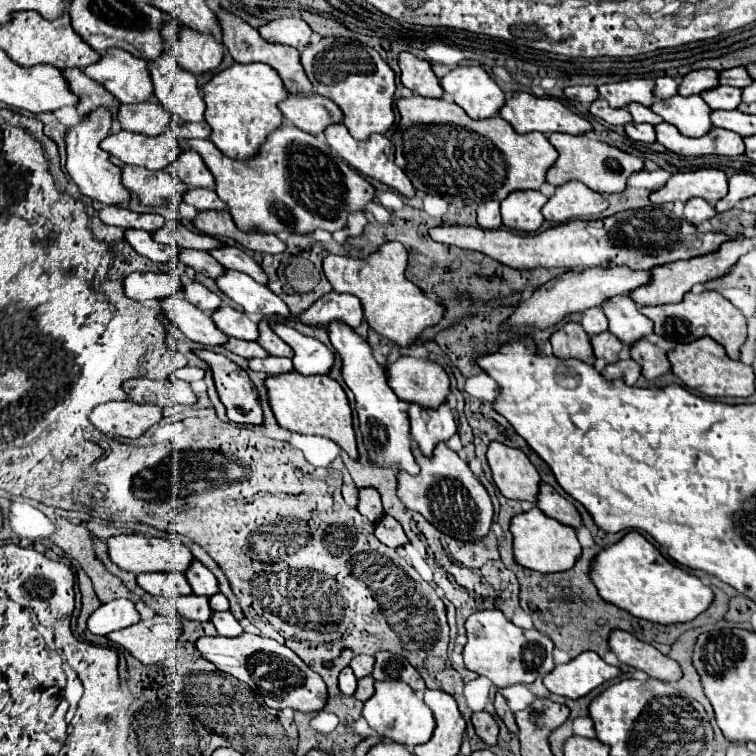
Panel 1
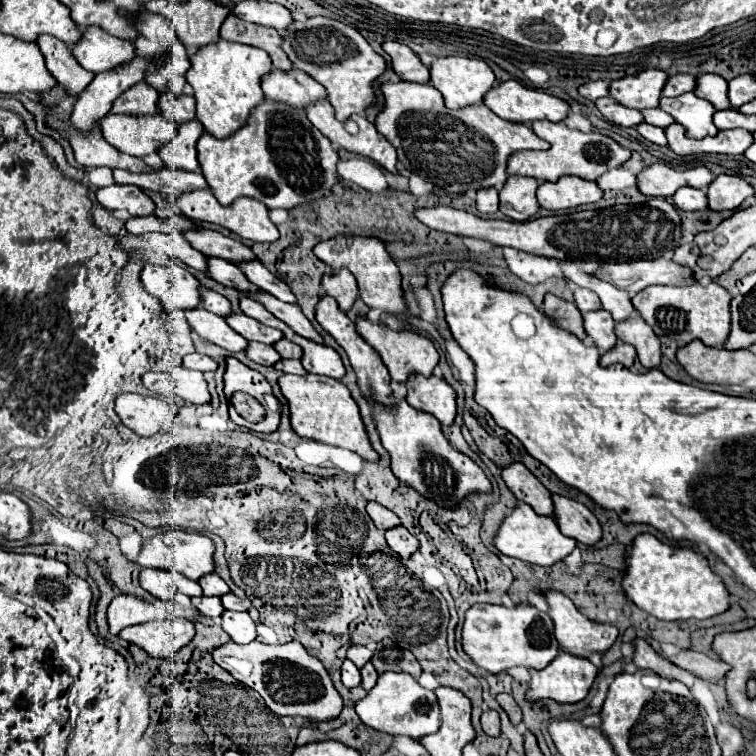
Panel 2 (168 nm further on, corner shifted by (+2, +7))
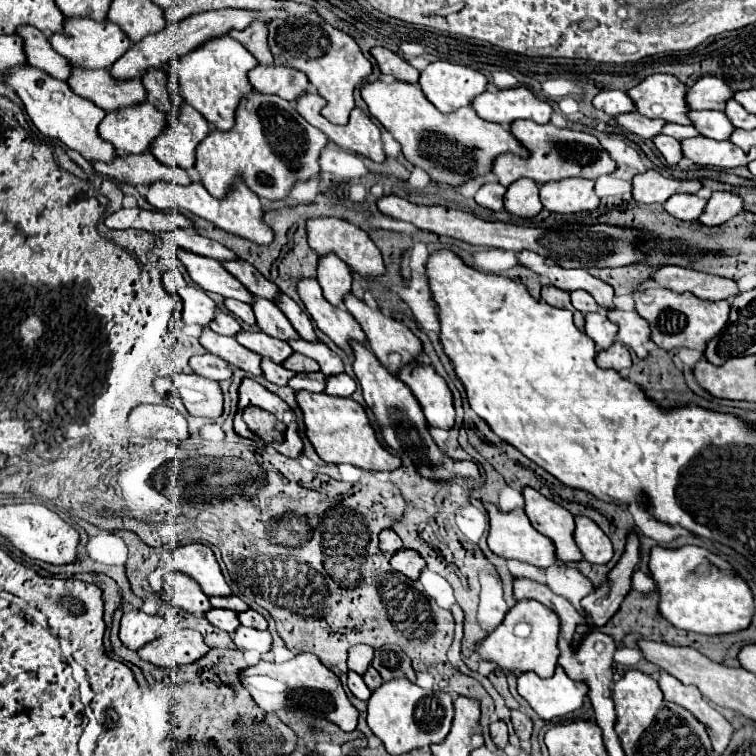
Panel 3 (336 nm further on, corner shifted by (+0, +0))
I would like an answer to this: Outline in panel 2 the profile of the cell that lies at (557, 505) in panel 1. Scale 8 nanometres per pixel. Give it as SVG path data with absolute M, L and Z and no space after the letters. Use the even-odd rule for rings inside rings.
M551 494L551 498L555 506L557 526L565 536L575 538L587 546L593 546L601 538L601 526L587 506L559 494Z

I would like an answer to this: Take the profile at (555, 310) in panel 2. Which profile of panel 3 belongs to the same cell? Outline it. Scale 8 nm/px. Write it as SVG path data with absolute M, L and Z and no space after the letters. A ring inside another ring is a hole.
M543 285L541 287L541 297L553 305L553 307L561 307L561 309L571 309L571 301L569 301L569 293L563 289L557 289L553 285Z

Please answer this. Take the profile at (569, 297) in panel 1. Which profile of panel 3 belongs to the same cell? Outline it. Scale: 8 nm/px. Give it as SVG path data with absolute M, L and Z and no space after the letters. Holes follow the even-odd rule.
M671 265L661 267L655 273L655 281L663 287L669 287L671 291L677 291L677 293L689 291L705 301L721 301L721 299L739 295L739 287L731 279L707 275L693 269L679 269Z

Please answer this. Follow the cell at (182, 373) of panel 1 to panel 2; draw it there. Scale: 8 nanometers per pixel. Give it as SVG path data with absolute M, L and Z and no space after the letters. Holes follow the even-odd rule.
M187 354L183 358L183 366L189 368L189 370L201 370L201 372L207 372L207 370L215 370L217 368L217 362L211 360L209 356L203 356L203 354Z

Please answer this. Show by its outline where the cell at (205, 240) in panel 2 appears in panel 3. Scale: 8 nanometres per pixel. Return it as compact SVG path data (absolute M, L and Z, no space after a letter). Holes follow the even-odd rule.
M227 261L227 265L223 265L233 277L237 277L253 295L263 297L267 301L277 301L279 289L275 287L275 283L267 281L253 265L245 263L245 261Z

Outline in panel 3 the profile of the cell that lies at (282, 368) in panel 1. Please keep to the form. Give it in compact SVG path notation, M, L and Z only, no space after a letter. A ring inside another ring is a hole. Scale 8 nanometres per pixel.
M297 373L291 381L289 387L293 391L313 391L313 393L323 393L325 391L325 377L323 373Z

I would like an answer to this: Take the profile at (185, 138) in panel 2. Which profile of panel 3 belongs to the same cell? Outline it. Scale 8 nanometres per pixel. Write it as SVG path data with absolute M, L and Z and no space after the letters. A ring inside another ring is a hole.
M181 101L167 129L153 139L151 153L165 165L191 169L195 165L195 149L207 133L209 123L203 119L203 115L187 101Z

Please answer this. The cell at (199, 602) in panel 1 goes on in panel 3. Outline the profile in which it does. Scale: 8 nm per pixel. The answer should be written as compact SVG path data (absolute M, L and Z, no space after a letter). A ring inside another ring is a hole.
M211 609L207 615L207 621L227 633L235 633L239 627L239 617L235 611L227 611L227 609Z

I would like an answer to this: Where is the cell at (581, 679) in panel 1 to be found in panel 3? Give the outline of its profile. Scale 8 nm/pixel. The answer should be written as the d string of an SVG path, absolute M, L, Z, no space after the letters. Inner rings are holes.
M557 665L555 675L549 679L541 679L535 673L523 673L517 679L517 691L545 721L577 711L587 697L587 685L571 681L561 665Z

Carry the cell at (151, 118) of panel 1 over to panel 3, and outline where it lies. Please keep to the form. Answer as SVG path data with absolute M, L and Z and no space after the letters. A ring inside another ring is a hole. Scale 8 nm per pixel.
M71 65L71 75L67 79L69 87L79 95L105 111L121 109L145 101L145 89L141 79L119 81L111 75L111 69L87 69Z

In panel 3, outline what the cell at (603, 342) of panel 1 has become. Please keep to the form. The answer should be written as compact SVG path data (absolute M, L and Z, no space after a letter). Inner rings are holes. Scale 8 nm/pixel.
M601 311L597 313L587 313L585 315L585 333L595 341L595 347L607 349L617 335L617 325L611 323Z

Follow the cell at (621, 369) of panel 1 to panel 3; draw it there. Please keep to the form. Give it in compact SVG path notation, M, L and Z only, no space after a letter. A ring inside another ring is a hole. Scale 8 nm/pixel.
M615 341L609 349L603 349L597 353L595 357L595 363L601 367L601 369L615 369L615 371L621 371L625 367L631 367L631 355L627 351L627 347L619 341Z

